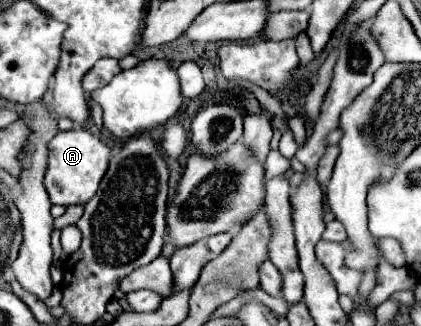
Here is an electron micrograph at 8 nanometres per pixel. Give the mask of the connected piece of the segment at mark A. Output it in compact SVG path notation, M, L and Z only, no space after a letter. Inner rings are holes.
M85 128L57 132L57 136L49 144L49 168L45 176L45 188L51 198L51 204L71 206L89 202L95 196L97 186L107 172L109 156L111 148Z

